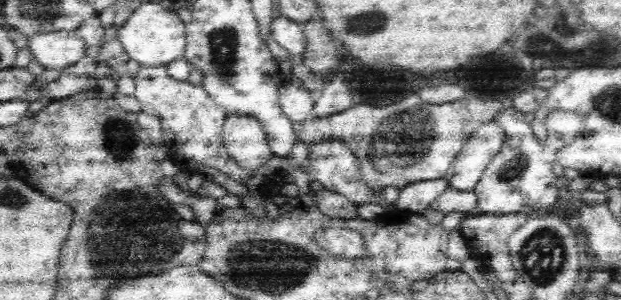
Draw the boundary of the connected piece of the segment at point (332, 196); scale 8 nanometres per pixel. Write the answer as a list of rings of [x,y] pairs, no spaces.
[[[312,181],[310,189],[315,194],[315,201],[327,219],[357,219],[357,204],[345,196],[325,189],[319,182]]]

